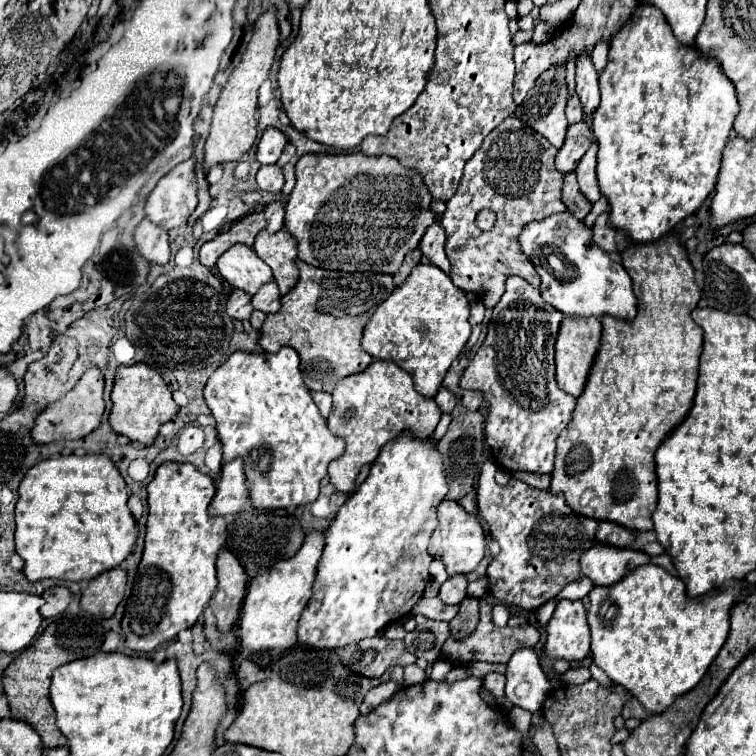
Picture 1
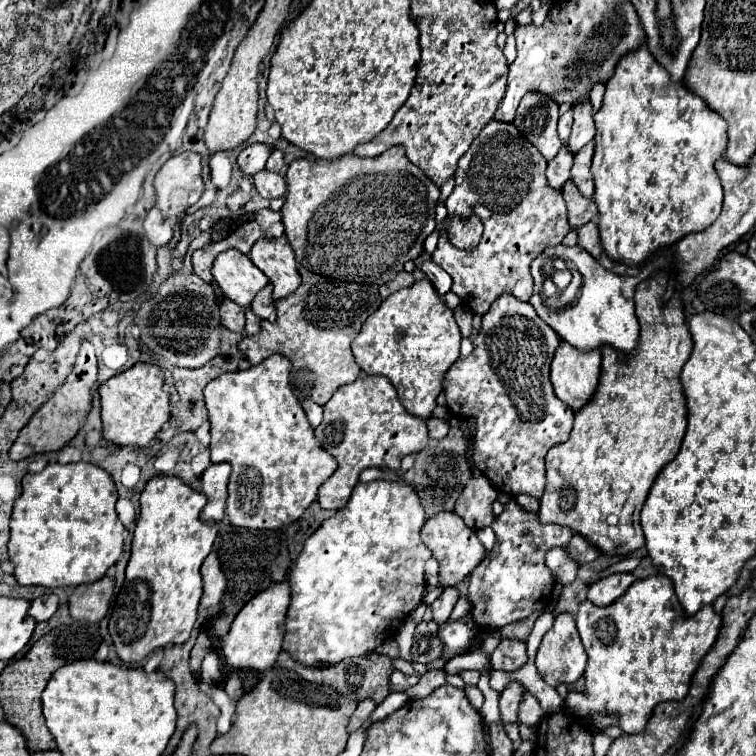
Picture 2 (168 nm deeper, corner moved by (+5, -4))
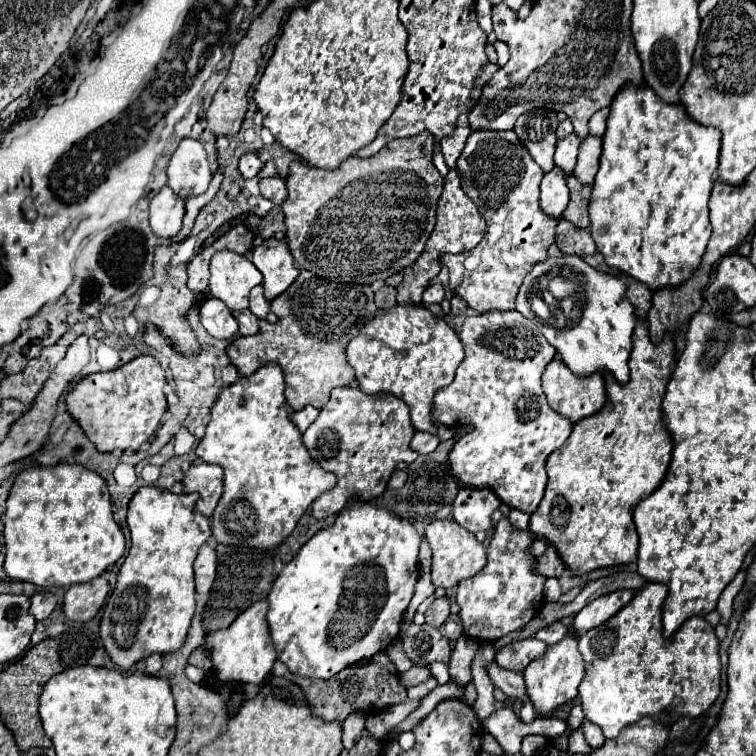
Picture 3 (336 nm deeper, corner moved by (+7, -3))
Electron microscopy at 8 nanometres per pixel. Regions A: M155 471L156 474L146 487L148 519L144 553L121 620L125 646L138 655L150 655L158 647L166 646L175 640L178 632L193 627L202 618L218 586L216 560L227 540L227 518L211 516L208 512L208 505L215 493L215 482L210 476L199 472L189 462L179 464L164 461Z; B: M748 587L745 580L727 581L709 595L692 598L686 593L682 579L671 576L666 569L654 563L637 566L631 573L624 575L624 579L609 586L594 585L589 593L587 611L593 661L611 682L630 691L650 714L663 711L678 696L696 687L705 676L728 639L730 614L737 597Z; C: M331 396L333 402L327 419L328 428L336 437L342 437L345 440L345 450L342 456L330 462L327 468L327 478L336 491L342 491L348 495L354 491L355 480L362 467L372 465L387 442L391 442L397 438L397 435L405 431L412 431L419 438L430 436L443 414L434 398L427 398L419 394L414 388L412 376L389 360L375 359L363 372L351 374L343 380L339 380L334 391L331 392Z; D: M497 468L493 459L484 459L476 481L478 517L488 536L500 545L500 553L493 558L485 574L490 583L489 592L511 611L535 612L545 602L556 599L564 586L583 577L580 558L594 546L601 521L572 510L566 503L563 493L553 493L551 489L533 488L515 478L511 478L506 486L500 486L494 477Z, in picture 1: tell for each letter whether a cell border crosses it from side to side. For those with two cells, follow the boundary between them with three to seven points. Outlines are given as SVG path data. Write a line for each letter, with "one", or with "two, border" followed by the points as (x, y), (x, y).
A: one
B: one
C: one
D: one

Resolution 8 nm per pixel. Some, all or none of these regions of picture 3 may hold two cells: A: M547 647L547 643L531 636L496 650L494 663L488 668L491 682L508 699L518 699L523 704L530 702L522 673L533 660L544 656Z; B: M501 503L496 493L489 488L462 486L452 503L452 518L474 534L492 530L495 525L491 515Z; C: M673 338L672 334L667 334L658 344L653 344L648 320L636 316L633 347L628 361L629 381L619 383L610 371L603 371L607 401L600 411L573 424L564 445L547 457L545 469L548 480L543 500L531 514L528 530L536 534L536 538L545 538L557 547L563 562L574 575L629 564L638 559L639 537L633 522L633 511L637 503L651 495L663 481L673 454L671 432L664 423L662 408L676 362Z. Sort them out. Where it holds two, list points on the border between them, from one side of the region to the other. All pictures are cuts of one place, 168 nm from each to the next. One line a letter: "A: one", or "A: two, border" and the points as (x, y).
A: two, border (494, 662), (503, 668), (516, 670), (521, 673)
B: one
C: one

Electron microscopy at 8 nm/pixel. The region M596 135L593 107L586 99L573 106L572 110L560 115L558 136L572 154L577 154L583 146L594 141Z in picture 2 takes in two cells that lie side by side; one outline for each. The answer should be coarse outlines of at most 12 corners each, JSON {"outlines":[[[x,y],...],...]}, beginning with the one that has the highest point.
{"outlines":[[[590,100],[573,106],[574,122],[564,145],[575,155],[594,141]],[[572,110],[560,115],[558,136],[563,143],[569,138],[574,114]]]}

